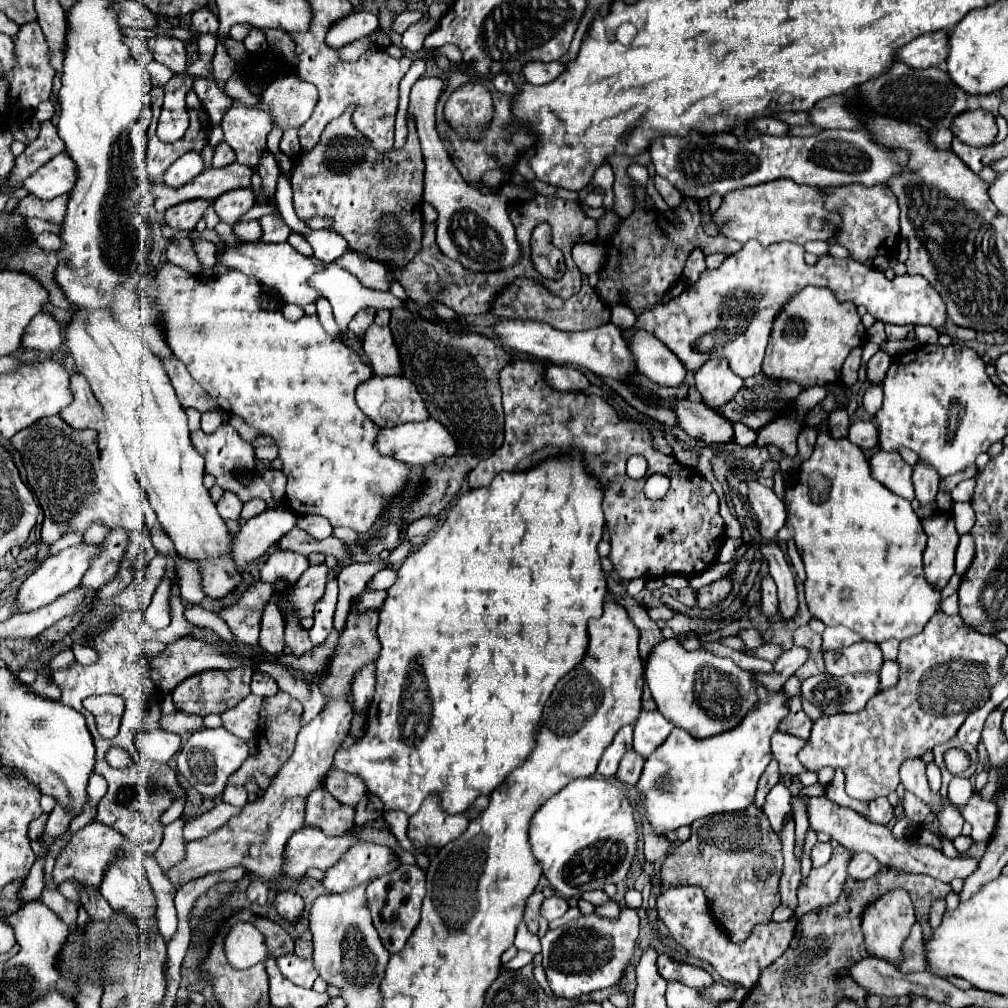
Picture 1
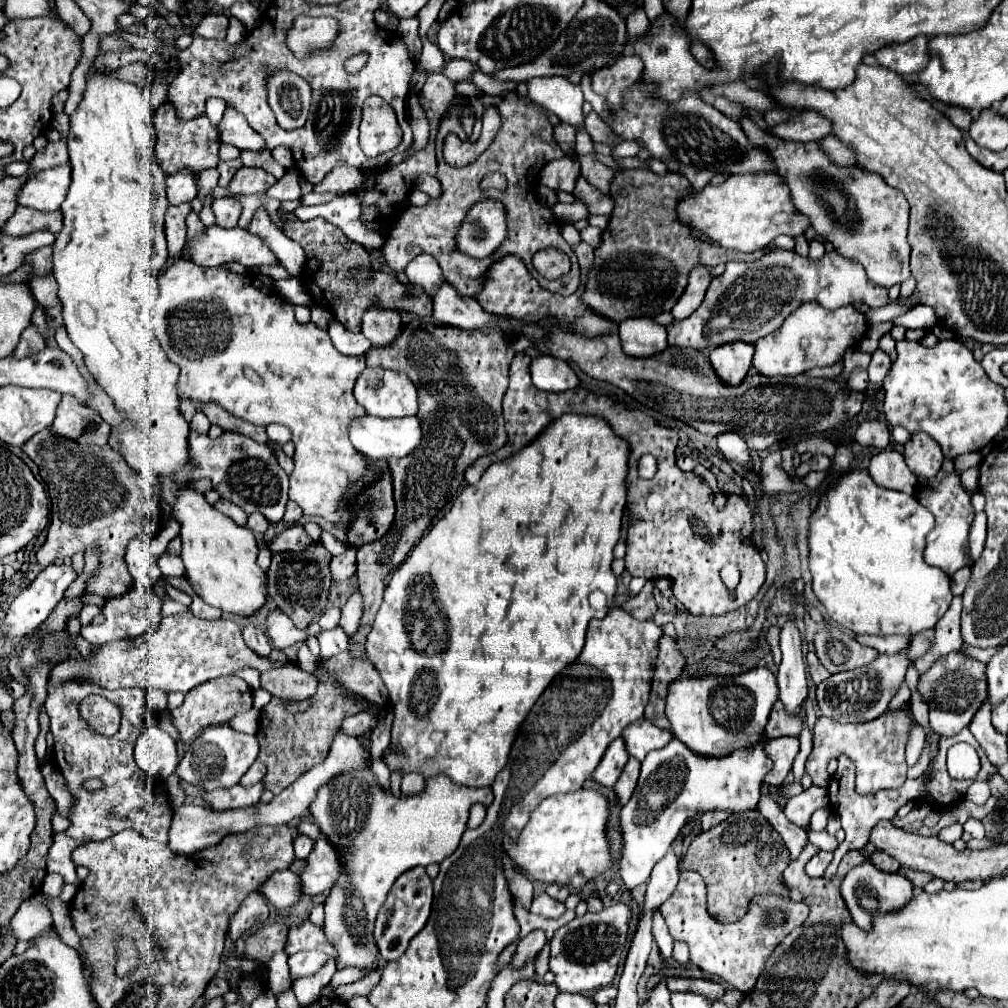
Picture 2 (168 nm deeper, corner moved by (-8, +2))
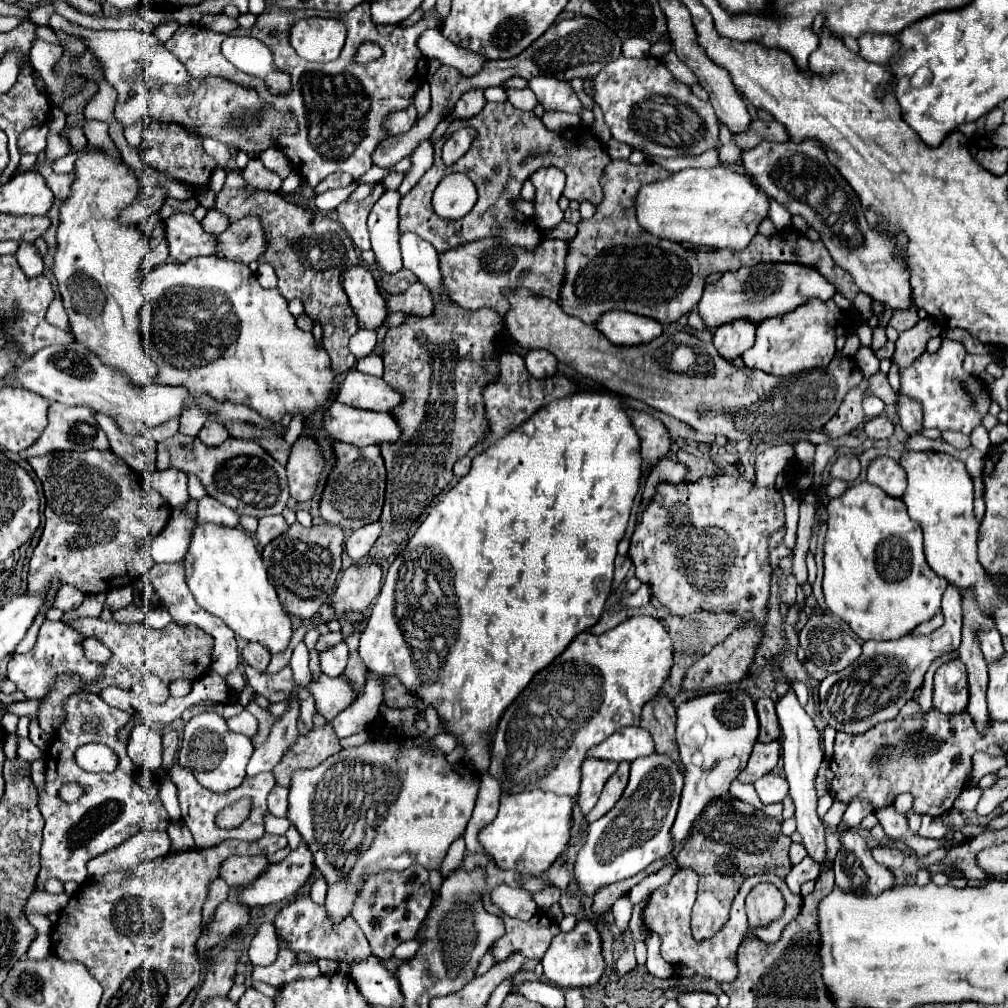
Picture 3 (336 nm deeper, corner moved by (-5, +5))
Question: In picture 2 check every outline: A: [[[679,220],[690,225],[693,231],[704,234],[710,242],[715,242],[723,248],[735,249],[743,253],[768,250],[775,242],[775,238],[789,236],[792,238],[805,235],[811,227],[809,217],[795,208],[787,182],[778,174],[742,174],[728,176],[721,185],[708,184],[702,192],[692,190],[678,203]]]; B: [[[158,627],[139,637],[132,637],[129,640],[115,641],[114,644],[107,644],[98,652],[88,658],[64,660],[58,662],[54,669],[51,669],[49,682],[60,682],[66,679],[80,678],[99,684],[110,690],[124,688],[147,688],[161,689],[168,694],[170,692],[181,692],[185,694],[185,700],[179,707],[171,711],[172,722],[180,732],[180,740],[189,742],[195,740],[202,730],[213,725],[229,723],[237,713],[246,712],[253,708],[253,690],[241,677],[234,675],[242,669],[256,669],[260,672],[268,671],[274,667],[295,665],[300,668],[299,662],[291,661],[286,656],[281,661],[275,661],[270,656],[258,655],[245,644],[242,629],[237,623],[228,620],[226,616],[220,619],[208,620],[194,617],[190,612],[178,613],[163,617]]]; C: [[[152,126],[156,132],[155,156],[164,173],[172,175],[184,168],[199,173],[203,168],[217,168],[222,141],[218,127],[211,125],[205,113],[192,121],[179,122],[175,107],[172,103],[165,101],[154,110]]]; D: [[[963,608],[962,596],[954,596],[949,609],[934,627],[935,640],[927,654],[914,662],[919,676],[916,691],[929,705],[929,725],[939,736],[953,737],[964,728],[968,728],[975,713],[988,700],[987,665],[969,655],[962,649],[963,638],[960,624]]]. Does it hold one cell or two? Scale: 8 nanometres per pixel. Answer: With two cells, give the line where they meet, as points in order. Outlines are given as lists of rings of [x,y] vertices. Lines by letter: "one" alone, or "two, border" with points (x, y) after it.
A: one
B: two, border (233, 674), (205, 680), (195, 685), (185, 694)
C: one
D: two, border (959, 650), (953, 650), (937, 658), (921, 674)

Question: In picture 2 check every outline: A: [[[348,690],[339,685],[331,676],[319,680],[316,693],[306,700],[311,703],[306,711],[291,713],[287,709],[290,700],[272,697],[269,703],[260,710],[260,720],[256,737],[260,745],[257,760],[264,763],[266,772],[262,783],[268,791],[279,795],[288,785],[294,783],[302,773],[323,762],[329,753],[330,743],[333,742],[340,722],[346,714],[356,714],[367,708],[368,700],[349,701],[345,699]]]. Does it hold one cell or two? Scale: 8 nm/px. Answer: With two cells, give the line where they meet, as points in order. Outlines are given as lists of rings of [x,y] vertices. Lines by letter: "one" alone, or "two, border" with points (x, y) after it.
A: one

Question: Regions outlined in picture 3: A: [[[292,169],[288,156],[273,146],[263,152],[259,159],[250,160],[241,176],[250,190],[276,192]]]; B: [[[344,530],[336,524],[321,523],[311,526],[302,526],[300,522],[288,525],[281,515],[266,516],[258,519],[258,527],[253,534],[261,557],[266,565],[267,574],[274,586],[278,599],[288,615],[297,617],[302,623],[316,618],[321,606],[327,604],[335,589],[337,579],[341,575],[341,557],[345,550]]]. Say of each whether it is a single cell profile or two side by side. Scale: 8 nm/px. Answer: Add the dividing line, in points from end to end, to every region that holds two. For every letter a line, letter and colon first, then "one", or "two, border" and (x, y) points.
A: two, border (258, 159), (270, 169), (282, 179)
B: two, border (288, 525), (286, 529), (260, 548)

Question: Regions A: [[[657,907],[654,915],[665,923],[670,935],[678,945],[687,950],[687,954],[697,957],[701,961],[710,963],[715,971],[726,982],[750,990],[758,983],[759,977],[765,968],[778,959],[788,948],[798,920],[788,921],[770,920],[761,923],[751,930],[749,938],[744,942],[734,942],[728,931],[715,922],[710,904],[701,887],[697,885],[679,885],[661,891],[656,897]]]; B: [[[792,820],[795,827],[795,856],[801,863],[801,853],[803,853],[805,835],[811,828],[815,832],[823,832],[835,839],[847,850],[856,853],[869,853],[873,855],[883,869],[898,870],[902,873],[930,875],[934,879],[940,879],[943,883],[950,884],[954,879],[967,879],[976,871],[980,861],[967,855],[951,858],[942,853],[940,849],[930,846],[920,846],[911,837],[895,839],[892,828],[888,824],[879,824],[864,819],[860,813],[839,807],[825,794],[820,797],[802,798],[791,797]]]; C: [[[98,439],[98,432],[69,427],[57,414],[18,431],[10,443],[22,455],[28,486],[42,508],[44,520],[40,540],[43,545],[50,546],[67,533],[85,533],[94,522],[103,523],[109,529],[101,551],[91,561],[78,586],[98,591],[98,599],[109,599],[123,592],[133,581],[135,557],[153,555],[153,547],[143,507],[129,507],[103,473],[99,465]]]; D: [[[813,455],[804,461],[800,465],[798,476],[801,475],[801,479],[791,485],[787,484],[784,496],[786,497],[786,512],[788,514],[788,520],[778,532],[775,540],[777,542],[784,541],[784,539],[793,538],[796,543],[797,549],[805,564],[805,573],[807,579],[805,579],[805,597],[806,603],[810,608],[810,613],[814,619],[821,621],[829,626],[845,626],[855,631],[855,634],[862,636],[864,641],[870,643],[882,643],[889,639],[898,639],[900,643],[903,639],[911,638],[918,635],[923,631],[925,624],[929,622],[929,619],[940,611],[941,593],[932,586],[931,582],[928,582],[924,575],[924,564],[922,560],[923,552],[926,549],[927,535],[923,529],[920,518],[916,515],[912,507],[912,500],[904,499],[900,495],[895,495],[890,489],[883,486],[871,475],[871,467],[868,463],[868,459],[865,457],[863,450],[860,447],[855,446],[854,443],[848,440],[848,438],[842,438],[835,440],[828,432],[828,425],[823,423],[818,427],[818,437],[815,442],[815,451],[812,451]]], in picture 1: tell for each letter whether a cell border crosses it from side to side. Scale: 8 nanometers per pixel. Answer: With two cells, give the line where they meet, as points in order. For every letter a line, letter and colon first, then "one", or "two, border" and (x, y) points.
A: one
B: two, border (807, 799), (807, 819), (810, 827)
C: two, border (109, 530), (112, 528), (122, 528), (125, 531), (127, 541), (114, 575), (97, 590)
D: one

